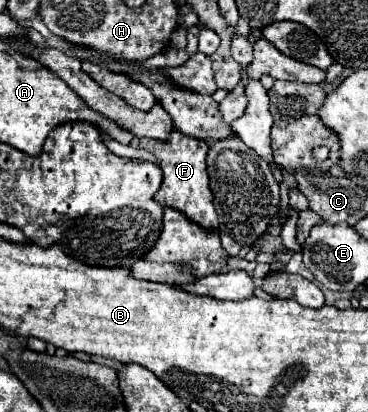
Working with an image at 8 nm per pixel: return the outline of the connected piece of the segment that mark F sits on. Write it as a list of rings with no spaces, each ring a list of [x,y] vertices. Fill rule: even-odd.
[[[179,130],[171,132],[169,142],[157,142],[151,138],[139,138],[137,140],[139,148],[149,150],[157,160],[159,166],[163,170],[163,186],[159,188],[159,192],[155,194],[155,200],[161,206],[169,206],[179,210],[181,214],[185,214],[191,222],[199,224],[201,228],[217,228],[217,212],[213,206],[213,194],[211,194],[209,176],[205,170],[205,156],[207,156],[207,142],[197,140],[197,138],[189,138],[185,134],[181,134]]]

